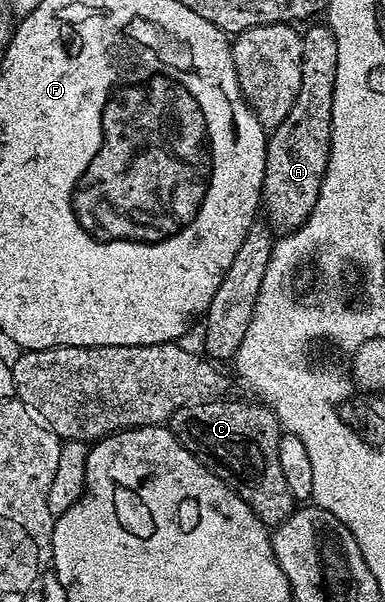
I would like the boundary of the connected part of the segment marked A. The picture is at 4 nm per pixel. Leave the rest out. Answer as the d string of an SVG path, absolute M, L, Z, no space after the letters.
M308 24L301 39L301 91L276 129L267 138L265 179L261 198L262 216L267 216L276 234L292 233L305 223L317 201L331 150L333 83L337 75L337 39L325 24Z

